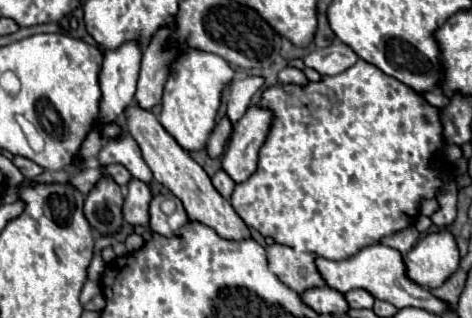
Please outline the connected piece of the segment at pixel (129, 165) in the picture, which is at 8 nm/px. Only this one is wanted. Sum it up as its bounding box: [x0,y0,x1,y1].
[98,132,152,184]

